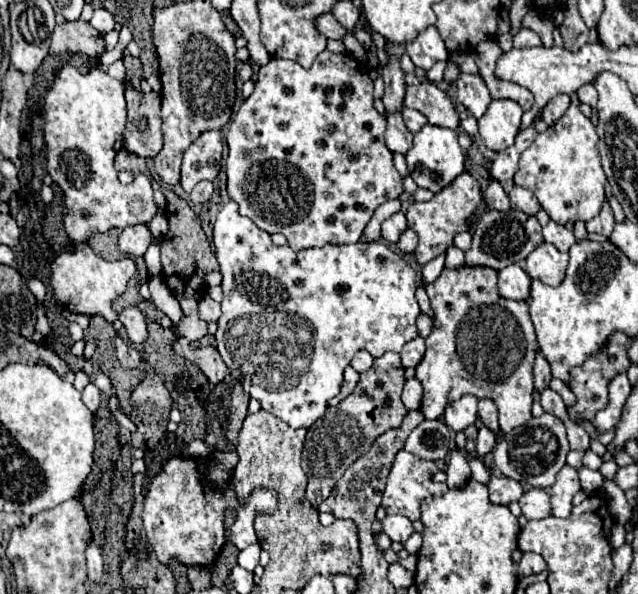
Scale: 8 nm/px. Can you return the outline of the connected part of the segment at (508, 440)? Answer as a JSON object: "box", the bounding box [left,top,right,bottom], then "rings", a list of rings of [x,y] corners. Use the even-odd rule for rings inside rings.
{"box":[492,414,570,488],"rings":[[[542,414],[540,418],[532,418],[524,426],[510,430],[498,440],[498,444],[492,450],[494,462],[504,476],[514,478],[522,484],[528,484],[532,488],[552,486],[556,474],[566,464],[568,452],[570,452],[570,446],[566,438],[566,428],[562,420],[552,414]]]}

